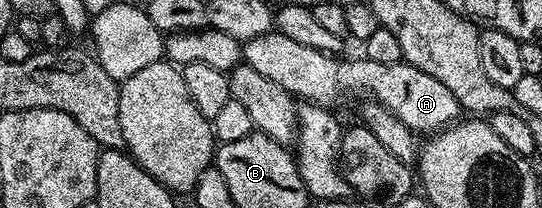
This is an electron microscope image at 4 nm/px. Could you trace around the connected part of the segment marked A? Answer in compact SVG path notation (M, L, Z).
M278 31L264 33L255 39L244 42L244 64L255 67L259 75L272 79L283 87L295 99L305 103L333 107L336 101L344 99L348 93L370 93L372 100L389 109L414 134L433 135L454 124L462 116L463 110L455 95L439 83L439 79L431 79L427 71L419 71L419 67L398 63L384 65L366 59L360 61L339 61L315 47L295 43Z

